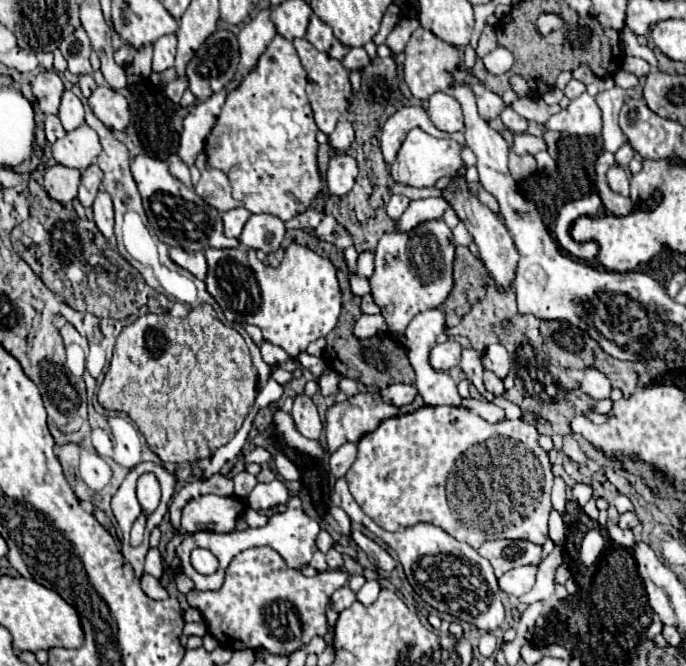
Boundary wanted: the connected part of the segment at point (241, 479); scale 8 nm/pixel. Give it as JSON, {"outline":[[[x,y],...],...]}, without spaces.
{"outline":[[[241,471],[233,477],[233,483],[235,483],[237,497],[247,497],[253,491],[253,487],[257,485],[257,479],[253,475],[249,475],[247,471]]]}

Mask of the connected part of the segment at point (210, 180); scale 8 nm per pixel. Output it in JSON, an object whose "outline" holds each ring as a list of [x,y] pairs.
{"outline":[[[201,153],[201,157],[197,157],[197,167],[201,171],[201,179],[195,185],[195,193],[209,203],[211,207],[215,207],[217,211],[229,211],[239,207],[241,203],[237,199],[231,197],[231,185],[229,179],[217,171],[217,169],[209,169],[207,161],[205,161],[205,153]]]}

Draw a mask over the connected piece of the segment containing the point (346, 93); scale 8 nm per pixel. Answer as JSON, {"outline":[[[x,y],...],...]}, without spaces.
{"outline":[[[295,39],[293,45],[295,45],[297,55],[299,55],[299,59],[301,59],[301,63],[307,71],[307,95],[309,95],[309,101],[311,101],[315,123],[325,135],[331,135],[335,131],[337,121],[347,111],[349,99],[353,95],[351,81],[349,81],[349,71],[341,65],[341,61],[331,59],[323,51],[317,51],[307,39]]]}

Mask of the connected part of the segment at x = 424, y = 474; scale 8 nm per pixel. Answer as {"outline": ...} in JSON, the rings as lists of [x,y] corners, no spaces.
{"outline":[[[421,407],[413,413],[401,415],[401,417],[391,417],[385,419],[375,431],[367,433],[365,437],[359,439],[359,453],[355,463],[351,465],[351,469],[347,471],[345,479],[347,483],[351,481],[351,495],[355,497],[355,501],[359,503],[359,507],[383,529],[387,531],[401,531],[407,525],[415,525],[419,521],[427,521],[431,525],[437,525],[441,529],[445,529],[449,535],[453,535],[457,541],[469,543],[473,549],[477,549],[481,543],[491,541],[491,539],[527,539],[533,541],[537,545],[543,545],[547,541],[547,519],[549,519],[549,509],[551,509],[551,485],[553,485],[553,473],[551,473],[551,463],[547,457],[547,451],[543,451],[539,447],[539,433],[535,429],[533,423],[527,423],[523,419],[505,419],[501,423],[487,423],[483,417],[479,417],[475,411],[465,409],[465,407]]]}

